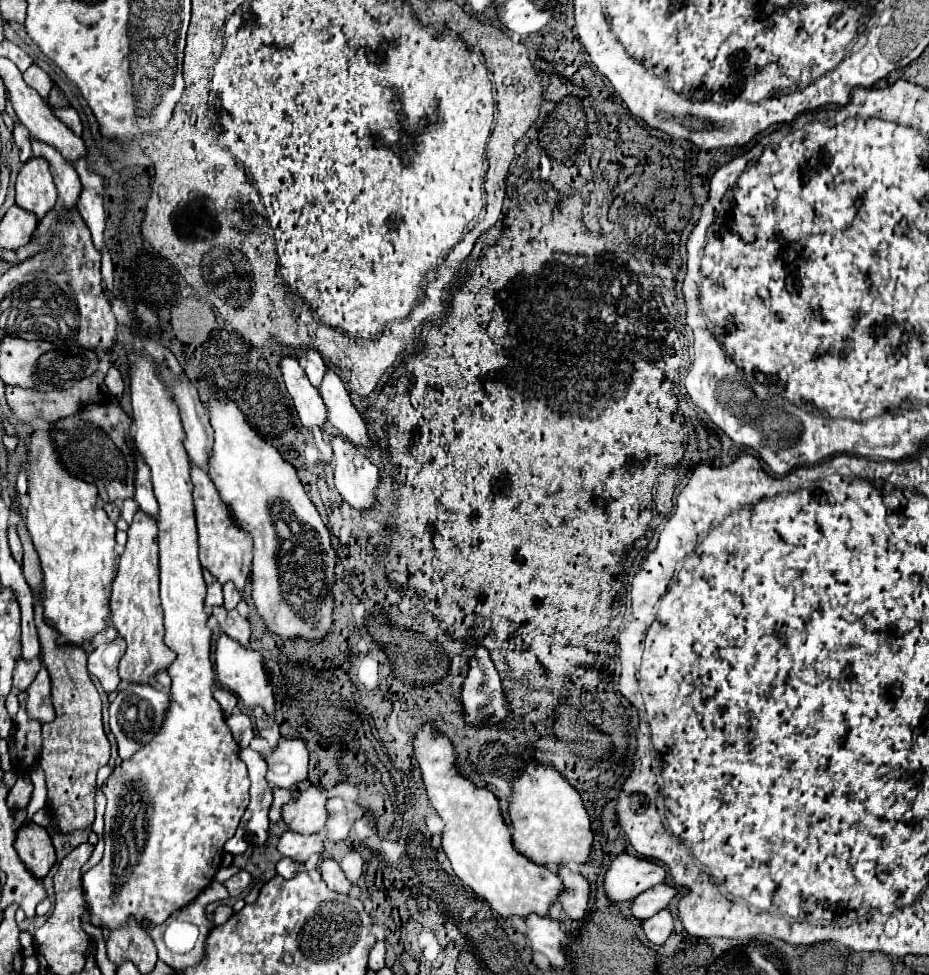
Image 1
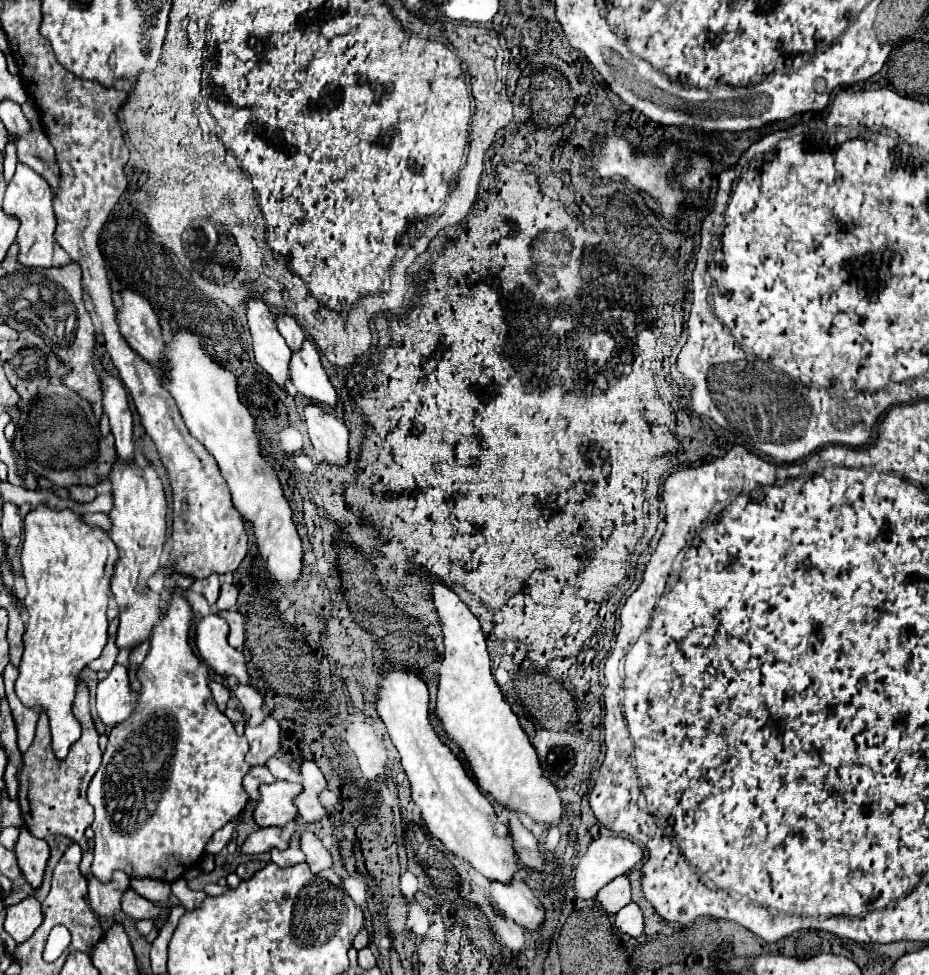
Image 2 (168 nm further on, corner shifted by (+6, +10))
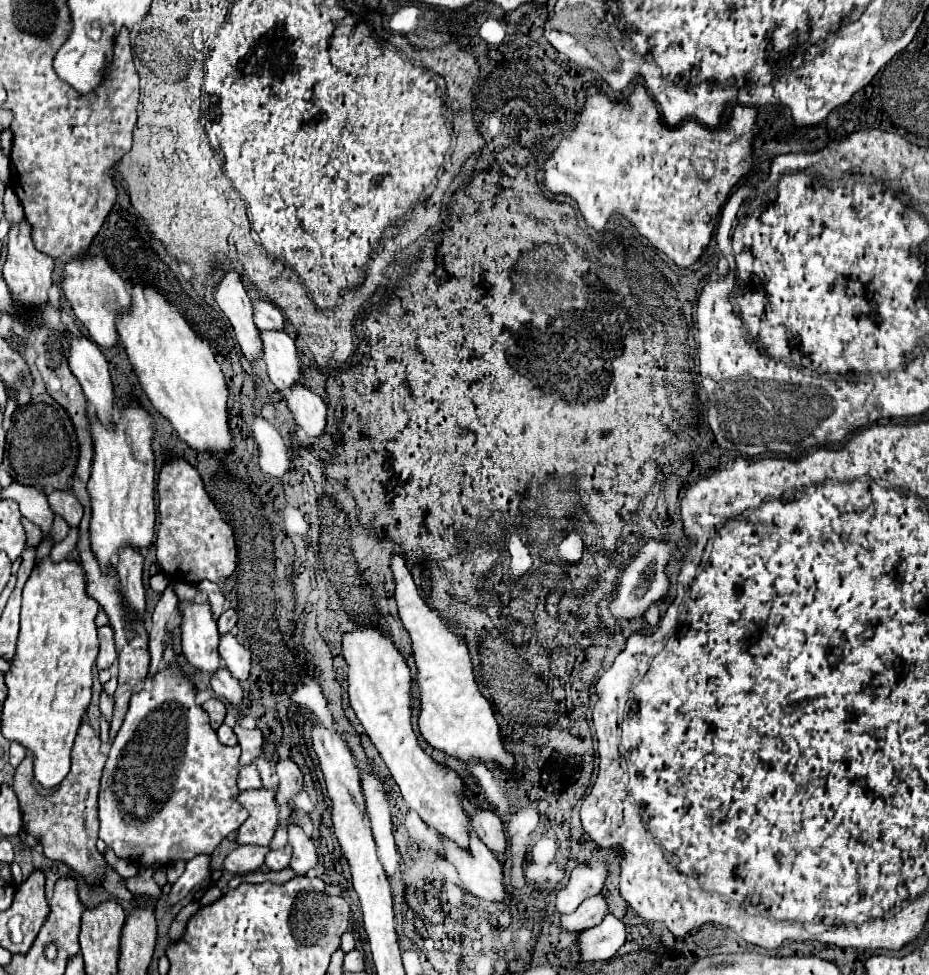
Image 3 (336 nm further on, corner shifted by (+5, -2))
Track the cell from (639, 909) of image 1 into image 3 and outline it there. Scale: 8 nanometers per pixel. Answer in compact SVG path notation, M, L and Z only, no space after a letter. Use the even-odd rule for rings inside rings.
M597 895L597 897L585 899L577 907L577 911L563 915L561 925L567 931L583 931L583 929L589 929L589 927L597 927L597 923L601 923L601 919L609 913L611 911L609 911L607 899L603 895Z

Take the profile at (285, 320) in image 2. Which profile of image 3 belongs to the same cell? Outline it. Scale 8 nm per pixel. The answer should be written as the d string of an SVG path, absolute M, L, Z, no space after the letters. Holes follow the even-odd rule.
M253 301L255 309L255 321L261 331L285 331L285 319L279 309L275 309L267 301Z

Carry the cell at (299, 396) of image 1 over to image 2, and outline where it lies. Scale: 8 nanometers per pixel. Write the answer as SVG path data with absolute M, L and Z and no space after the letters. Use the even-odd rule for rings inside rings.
M248 297L246 299L246 319L248 319L250 335L252 335L252 351L254 351L256 363L280 387L284 387L288 379L290 349L284 337L278 333L268 305L258 297Z

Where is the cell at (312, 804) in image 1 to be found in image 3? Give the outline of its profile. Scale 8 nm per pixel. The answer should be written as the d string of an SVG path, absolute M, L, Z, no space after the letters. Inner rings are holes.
M243 791L239 793L237 801L249 811L249 819L239 827L237 843L269 845L279 825L279 807L275 791Z

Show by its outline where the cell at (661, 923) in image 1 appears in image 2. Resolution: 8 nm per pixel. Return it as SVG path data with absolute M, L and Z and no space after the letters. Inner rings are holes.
M628 903L626 907L622 907L622 911L614 915L614 927L624 935L638 937L644 931L644 919L640 907L636 903Z

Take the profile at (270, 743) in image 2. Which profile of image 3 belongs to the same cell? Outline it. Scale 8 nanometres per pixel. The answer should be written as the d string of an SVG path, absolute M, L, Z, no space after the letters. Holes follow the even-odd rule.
M235 725L233 731L237 733L239 745L243 749L241 759L239 759L241 767L253 763L253 759L257 759L257 757L263 755L263 735L261 735L261 729L251 729L249 731L249 729L241 727L241 725Z

